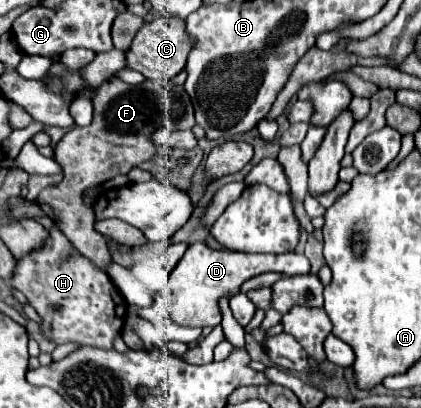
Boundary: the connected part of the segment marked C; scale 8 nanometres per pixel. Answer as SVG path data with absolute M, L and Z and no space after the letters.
M157 17L153 21L147 21L139 33L135 35L131 47L125 51L127 69L143 73L151 81L171 81L179 71L183 71L187 63L187 55L191 51L191 39L185 33L185 21L177 17Z

